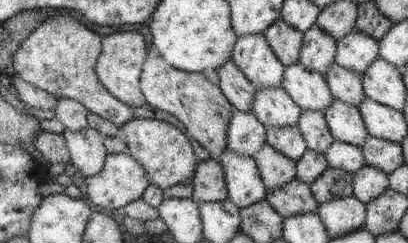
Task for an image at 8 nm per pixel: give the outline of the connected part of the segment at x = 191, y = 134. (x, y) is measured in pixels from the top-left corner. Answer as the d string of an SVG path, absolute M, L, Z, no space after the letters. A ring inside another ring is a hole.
M152 46L148 49L147 61L143 64L139 81L146 104L178 118L188 129L186 135L189 138L194 138L204 146L212 159L220 157L227 147L227 132L234 107L221 90L216 70L188 72L175 69Z

